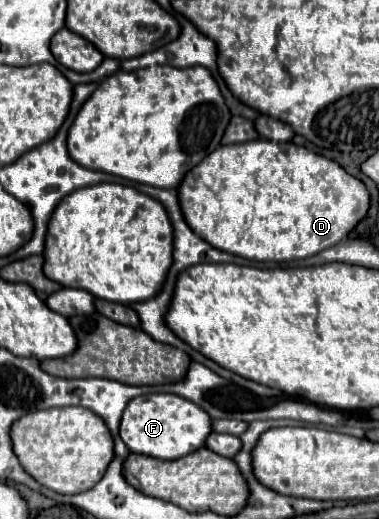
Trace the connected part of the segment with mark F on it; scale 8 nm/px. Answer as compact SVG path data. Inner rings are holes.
M151 393L131 399L119 423L119 435L131 453L141 453L157 459L179 459L203 447L203 439L211 433L211 417L195 407L195 403L171 395Z

